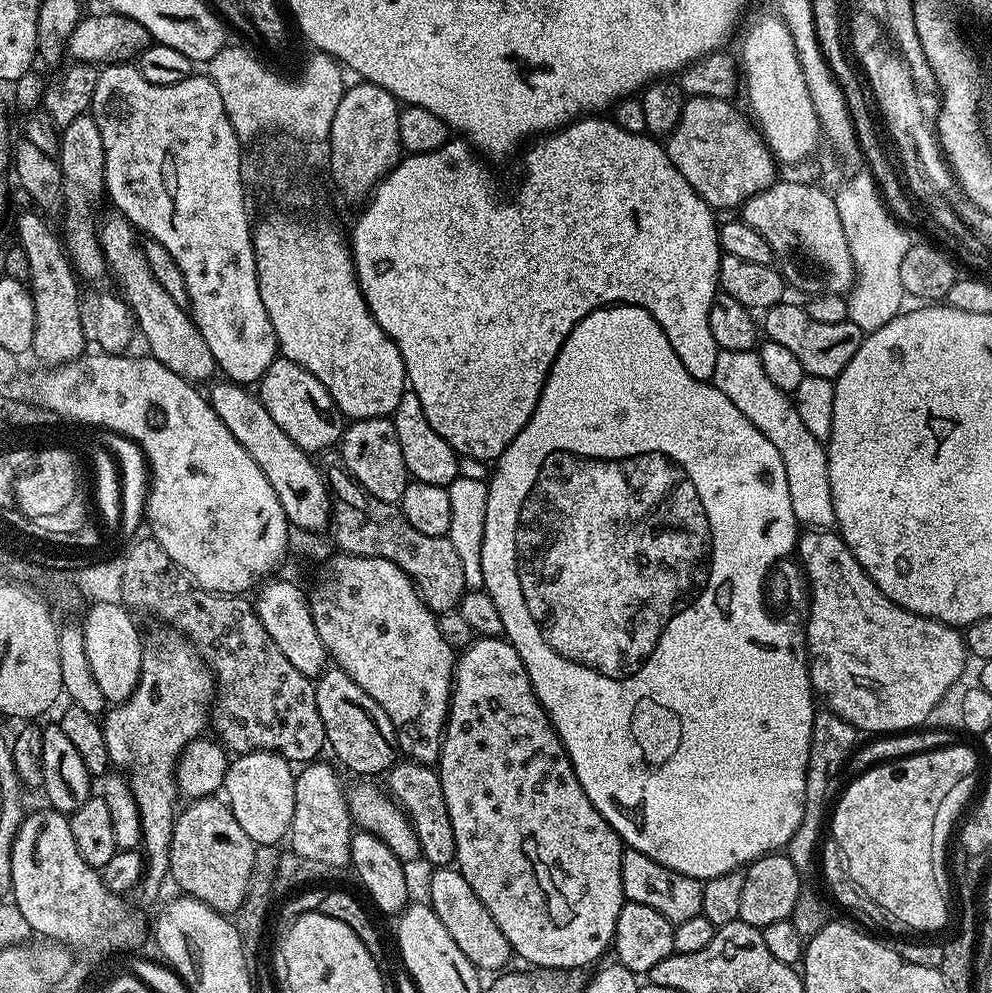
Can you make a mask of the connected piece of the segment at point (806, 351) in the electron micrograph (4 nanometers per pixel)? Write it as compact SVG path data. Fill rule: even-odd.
M791 302L775 304L767 309L763 316L762 332L767 339L778 342L778 346L786 346L786 350L790 350L790 354L794 354L794 358L802 362L805 374L831 381L835 381L836 377L842 374L842 370L846 370L850 358L858 354L858 346L862 346L866 335L850 319L842 322L814 322L807 307L800 305L799 308Z

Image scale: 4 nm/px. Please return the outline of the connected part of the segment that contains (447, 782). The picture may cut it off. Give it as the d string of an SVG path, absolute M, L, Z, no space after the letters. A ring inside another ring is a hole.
M476 638L473 639L467 648L463 649L463 651L456 656L456 667L452 674L452 699L448 706L448 723L444 726L444 739L440 745L438 771L440 781L442 782L442 794L446 798L446 810L450 814L450 826L454 826L454 846L456 847L455 867L460 869L462 878L466 878L466 882L470 882L470 890L474 890L474 894L478 894L482 906L486 906L486 910L490 910L490 918L494 918L494 922L498 922L498 930L502 930L502 934L506 934L506 942L510 942L513 953L515 953L517 957L521 956L521 958L528 963L525 965L535 966L536 968L584 970L587 964L593 963L592 965L595 965L597 963L595 960L598 959L604 951L609 951L612 939L614 938L614 926L618 922L618 910L622 910L622 906L626 903L624 891L622 890L622 854L624 853L625 845L622 843L620 835L608 825L606 818L602 818L602 814L598 814L598 810L594 810L590 798L586 798L586 790L582 790L582 782L578 782L578 778L574 774L574 766L570 762L570 758L566 754L566 750L562 746L562 742L550 722L547 710L540 705L538 698L532 692L532 683L526 674L526 666L522 666L522 658L518 658L514 646L508 643L507 639Z

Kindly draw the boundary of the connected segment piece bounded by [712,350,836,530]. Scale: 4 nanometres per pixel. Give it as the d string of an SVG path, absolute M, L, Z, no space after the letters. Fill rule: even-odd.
M755 351L726 352L718 354L718 366L712 375L716 388L762 430L764 437L774 442L778 454L782 454L782 466L786 466L786 486L790 486L790 506L794 506L797 525L805 529L831 529L835 525L834 502L830 498L830 474L828 473L828 449L806 430L793 404L793 397L782 391L762 370L762 362Z

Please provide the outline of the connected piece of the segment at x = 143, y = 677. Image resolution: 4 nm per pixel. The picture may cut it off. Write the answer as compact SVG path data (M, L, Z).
M160 626L160 629L153 634L152 637L147 637L144 644L144 653L142 654L142 666L140 667L140 677L138 682L134 686L134 690L130 694L130 698L126 698L121 704L109 707L106 715L102 720L102 727L104 729L104 737L106 738L106 750L108 751L108 758L111 767L115 769L117 773L123 775L124 779L128 781L130 790L134 794L134 802L138 802L138 814L140 815L140 822L142 828L142 834L140 842L142 845L143 855L143 876L140 879L138 885L138 893L144 900L152 900L160 892L160 887L164 884L164 879L169 879L170 873L168 867L170 866L170 842L172 841L172 831L176 825L176 817L178 815L178 803L176 804L176 798L178 799L178 791L176 785L176 765L179 760L182 751L187 747L192 740L199 740L205 735L204 727L209 727L210 724L210 705L214 700L214 677L204 662L203 656L196 651L196 645L192 643L183 633L176 631L175 629Z

